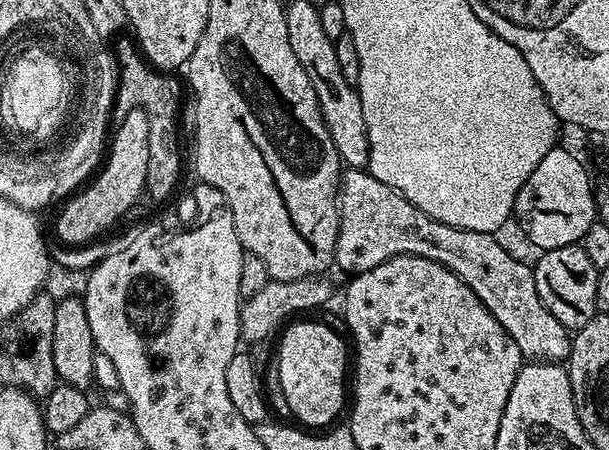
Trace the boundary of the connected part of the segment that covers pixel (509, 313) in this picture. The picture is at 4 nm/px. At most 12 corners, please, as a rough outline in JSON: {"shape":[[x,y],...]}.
{"shape":[[364,168],[340,176],[345,275],[422,256],[534,362],[572,334],[496,234],[442,224]]}

